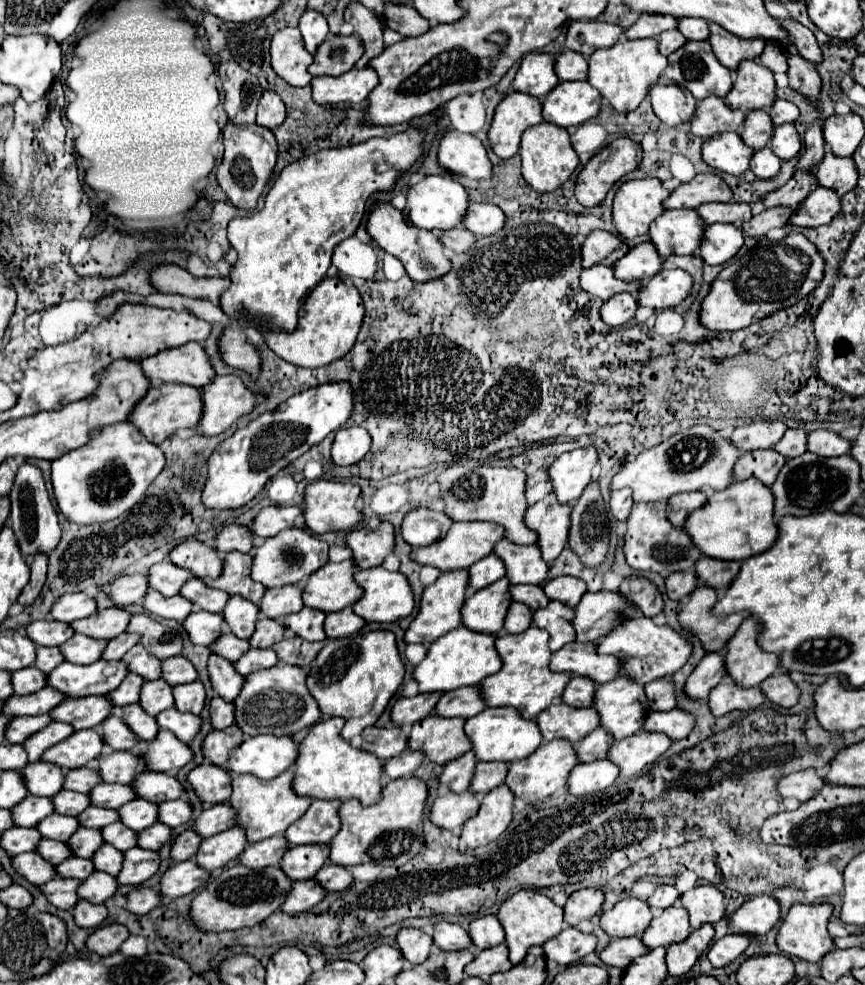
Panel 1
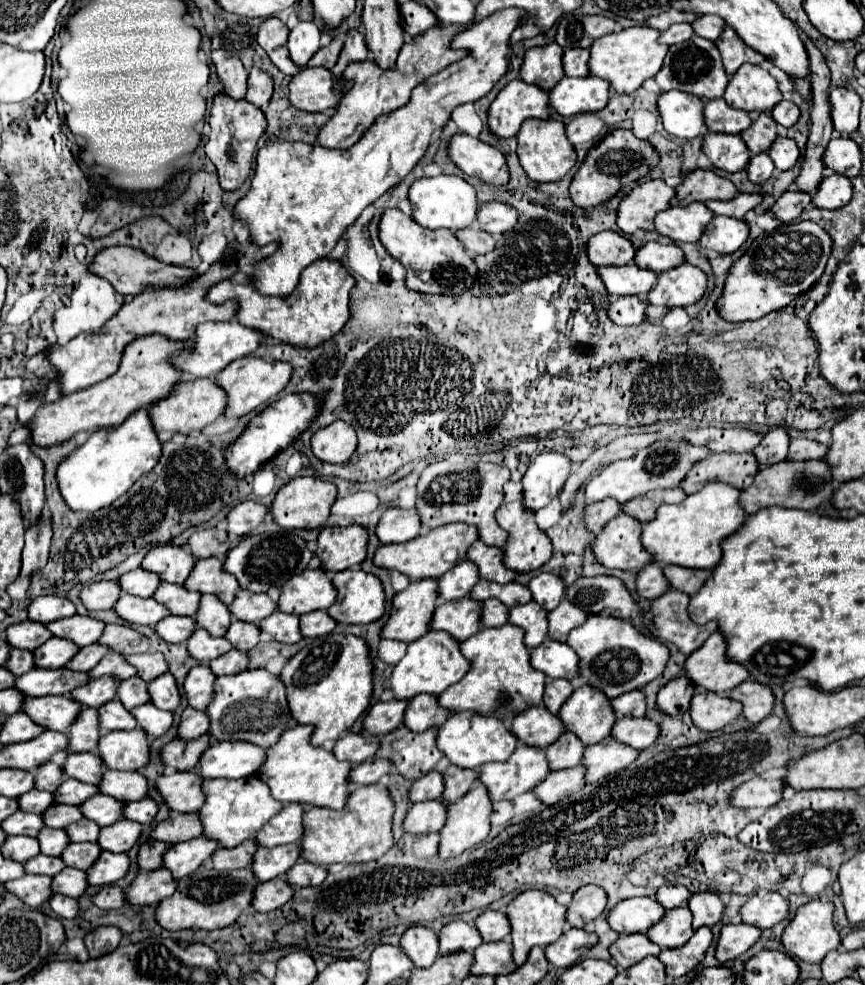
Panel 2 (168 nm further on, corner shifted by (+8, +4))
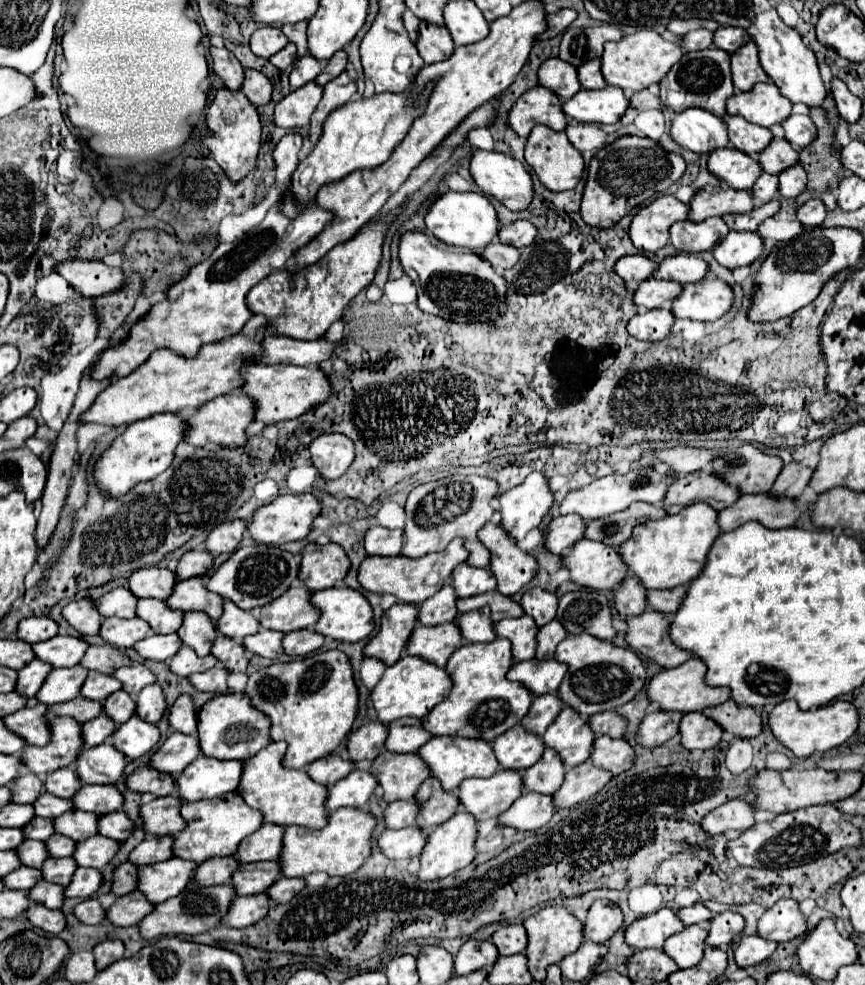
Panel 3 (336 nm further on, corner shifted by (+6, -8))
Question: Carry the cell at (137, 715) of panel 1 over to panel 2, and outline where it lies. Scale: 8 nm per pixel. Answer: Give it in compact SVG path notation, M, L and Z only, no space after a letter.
M111 699L103 707L97 709L99 713L99 731L115 731L115 729L135 729L137 723L131 719L131 713L119 703L119 699Z

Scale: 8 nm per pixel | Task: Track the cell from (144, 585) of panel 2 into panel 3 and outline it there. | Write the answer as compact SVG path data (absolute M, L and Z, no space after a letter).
M117 587L107 595L103 595L95 605L103 617L117 615L117 617L131 619L137 615L137 601L139 597L135 597L127 587Z

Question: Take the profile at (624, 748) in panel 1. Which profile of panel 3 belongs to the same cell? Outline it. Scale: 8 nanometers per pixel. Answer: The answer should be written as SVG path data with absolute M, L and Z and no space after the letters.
M585 761L565 773L565 781L559 791L553 795L557 807L573 807L581 801L587 801L595 793L599 793L613 775L609 771L601 771L601 767L593 767L593 763Z

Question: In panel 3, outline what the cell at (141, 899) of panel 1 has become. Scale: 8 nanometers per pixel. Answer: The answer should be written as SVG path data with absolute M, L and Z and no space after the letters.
M85 899L73 911L75 911L75 917L79 921L87 923L87 925L99 925L99 923L103 923L107 919L107 911L97 899Z

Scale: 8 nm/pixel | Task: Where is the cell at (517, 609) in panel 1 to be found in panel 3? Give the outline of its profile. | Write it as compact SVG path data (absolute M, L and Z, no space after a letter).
M489 607L465 613L457 617L457 623L465 643L489 643L497 637L497 633L493 633L495 623L489 615Z

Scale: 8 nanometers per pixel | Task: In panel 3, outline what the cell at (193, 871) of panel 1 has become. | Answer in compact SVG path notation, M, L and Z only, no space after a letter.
M131 891L129 895L119 897L115 901L115 905L111 905L107 909L107 917L117 927L129 927L129 925L141 923L141 919L145 915L149 915L149 911L153 911L153 907L155 907L155 903L149 903L149 899L145 899L145 895L141 895L141 891Z

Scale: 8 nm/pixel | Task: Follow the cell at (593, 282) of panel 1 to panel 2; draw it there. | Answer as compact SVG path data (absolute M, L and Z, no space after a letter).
M635 263L623 267L599 269L599 275L611 295L643 295L651 291L657 283L657 273L649 269L639 269Z

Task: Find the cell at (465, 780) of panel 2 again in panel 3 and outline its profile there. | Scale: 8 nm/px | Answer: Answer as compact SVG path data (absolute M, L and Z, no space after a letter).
M433 777L425 779L425 783L419 787L415 799L421 805L421 813L417 815L417 825L425 831L431 831L437 825L445 823L447 819L451 819L451 815L459 807L457 795L443 791L441 783L437 783L437 779L433 779Z

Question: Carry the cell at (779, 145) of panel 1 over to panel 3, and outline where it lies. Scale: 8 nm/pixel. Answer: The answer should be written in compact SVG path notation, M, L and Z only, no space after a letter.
M797 163L797 167L791 167L789 171L781 171L779 175L779 193L783 197L797 197L805 189L807 177L805 169Z

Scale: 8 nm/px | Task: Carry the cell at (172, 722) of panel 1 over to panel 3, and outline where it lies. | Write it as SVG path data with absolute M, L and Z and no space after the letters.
M137 715L119 725L111 737L113 745L121 749L121 753L125 753L125 757L129 759L137 759L149 753L159 743L159 739L161 739L159 727L149 725L143 719L137 719Z

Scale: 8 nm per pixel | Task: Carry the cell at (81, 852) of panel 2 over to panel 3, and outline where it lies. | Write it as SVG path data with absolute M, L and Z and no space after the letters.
M49 857L43 863L43 867L41 867L45 881L59 883L63 887L71 883L75 869L77 869L77 863L73 863L73 857L65 857L65 859L53 859L53 857Z

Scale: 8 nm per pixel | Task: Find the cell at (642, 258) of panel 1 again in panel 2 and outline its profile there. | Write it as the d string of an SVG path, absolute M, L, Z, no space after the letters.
M649 241L649 243L645 243L643 247L637 249L635 263L643 269L663 273L671 267L677 267L677 265L685 263L685 255L675 243L663 245L663 243L657 243L657 241Z

